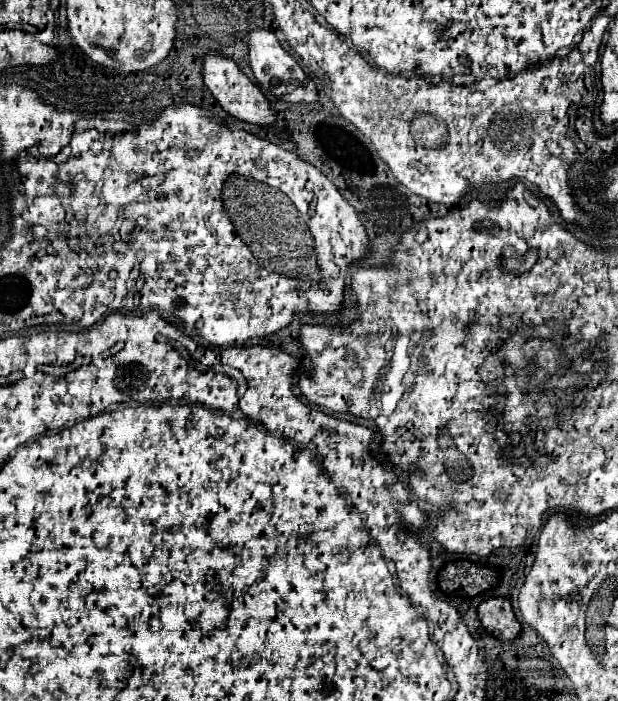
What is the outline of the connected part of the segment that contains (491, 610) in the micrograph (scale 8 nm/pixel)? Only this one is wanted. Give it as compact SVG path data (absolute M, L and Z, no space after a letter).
M489 598L479 604L479 620L483 628L497 640L515 640L521 634L521 624L515 618L507 598Z

